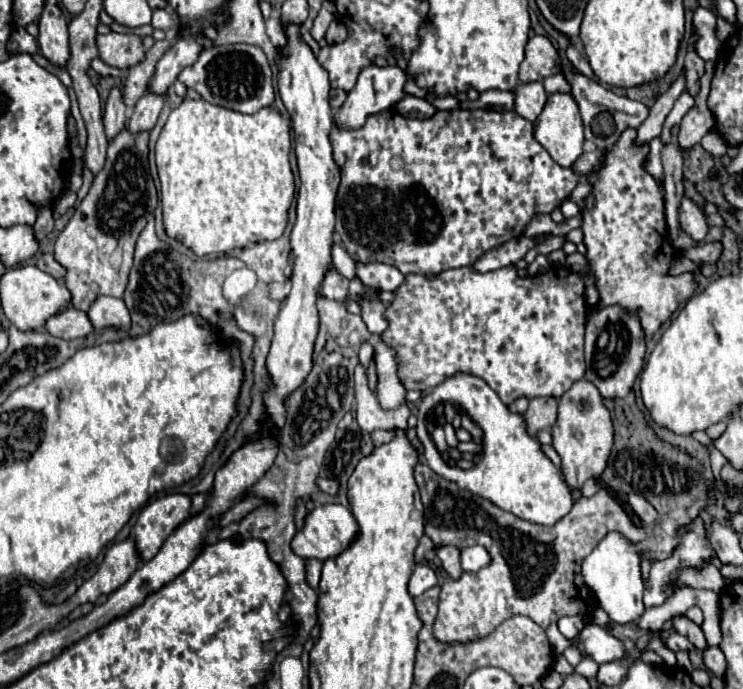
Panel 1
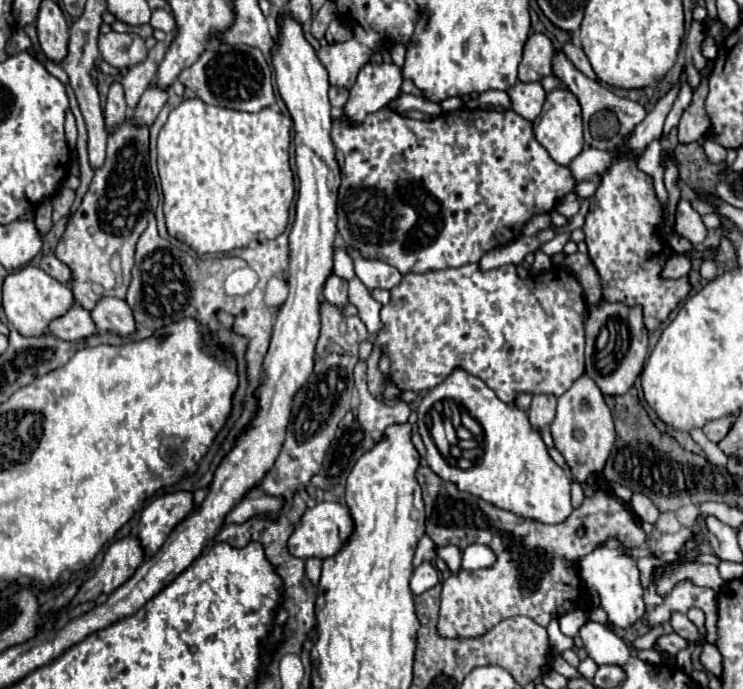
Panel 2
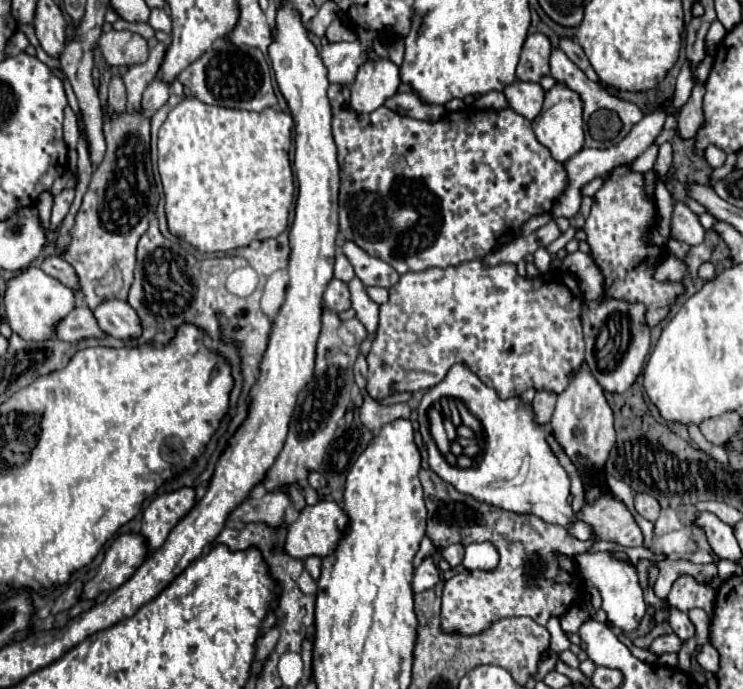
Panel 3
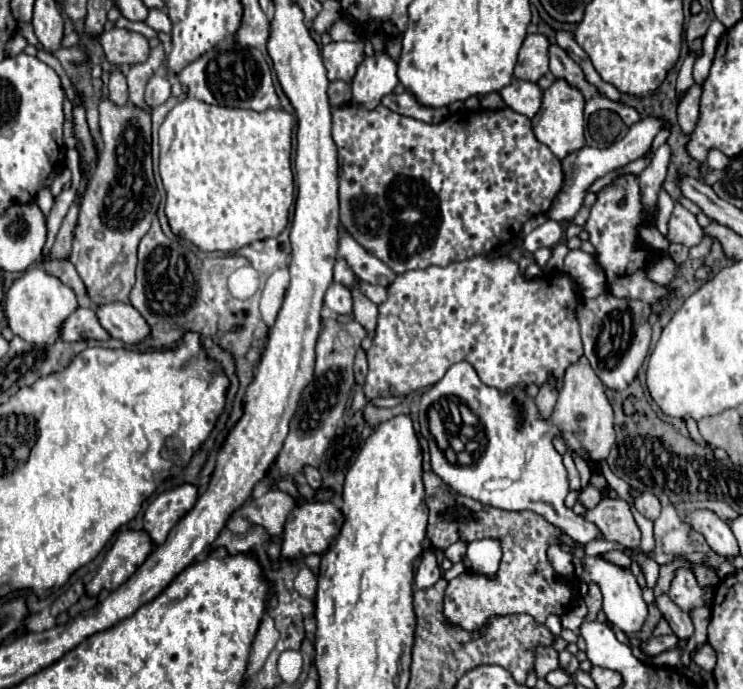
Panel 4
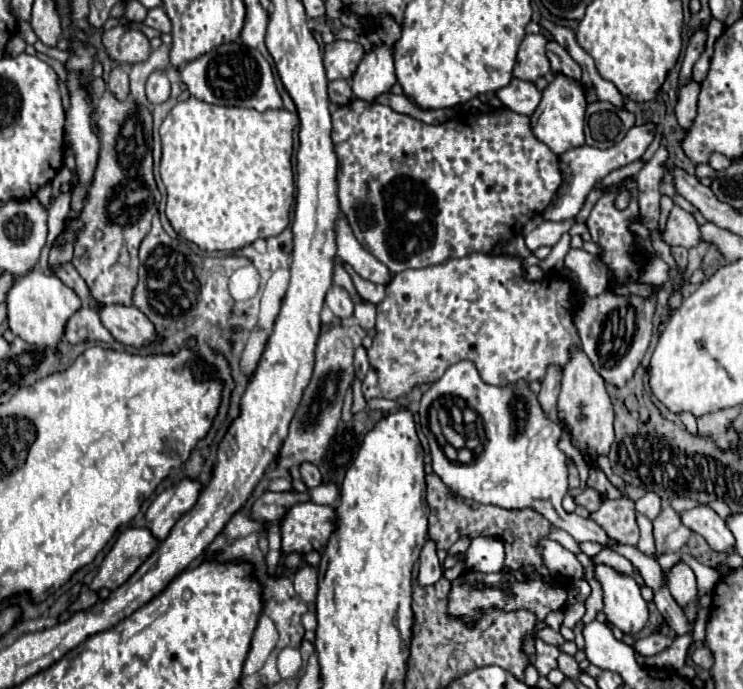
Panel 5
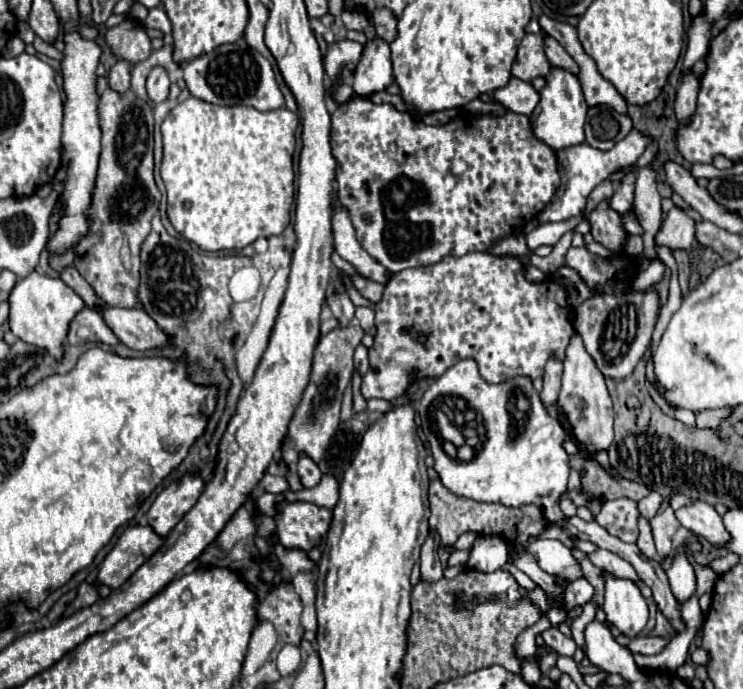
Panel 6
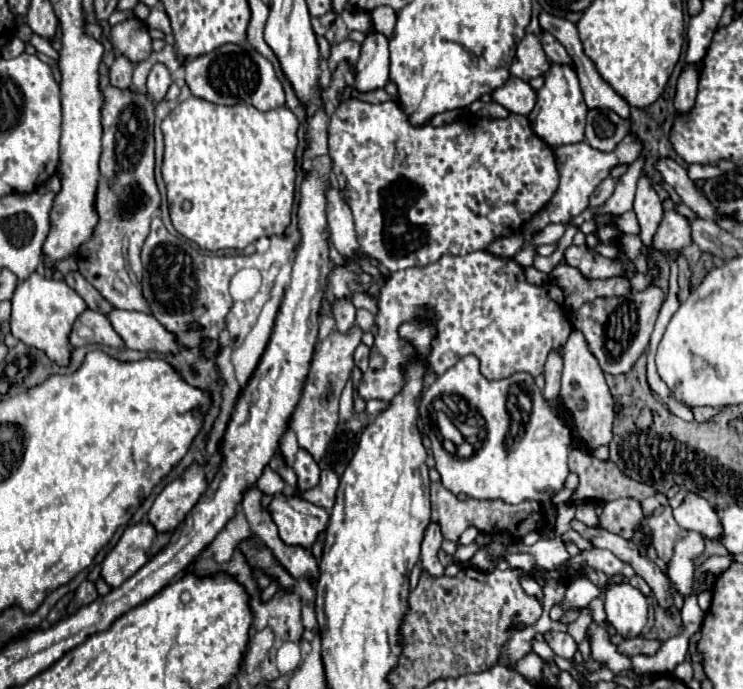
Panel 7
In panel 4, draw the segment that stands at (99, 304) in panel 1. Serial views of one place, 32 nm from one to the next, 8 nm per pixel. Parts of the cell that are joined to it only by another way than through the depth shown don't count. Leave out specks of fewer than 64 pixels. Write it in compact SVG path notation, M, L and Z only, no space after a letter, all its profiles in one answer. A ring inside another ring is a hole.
M104 304L96 310L96 316L110 336L124 344L138 344L150 334L150 326L144 316L130 304Z

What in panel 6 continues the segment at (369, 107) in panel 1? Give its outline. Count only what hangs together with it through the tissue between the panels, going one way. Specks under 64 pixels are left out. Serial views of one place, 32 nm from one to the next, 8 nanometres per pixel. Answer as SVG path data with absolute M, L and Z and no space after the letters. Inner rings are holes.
M382 38L368 40L362 50L362 58L354 70L354 92L358 96L370 96L386 90L392 84L392 60L390 48Z

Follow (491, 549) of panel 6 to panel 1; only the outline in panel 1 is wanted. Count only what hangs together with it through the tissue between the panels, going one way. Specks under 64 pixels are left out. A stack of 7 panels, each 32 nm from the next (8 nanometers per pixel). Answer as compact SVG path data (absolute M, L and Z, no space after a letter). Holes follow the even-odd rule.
M470 546L468 550L462 550L462 570L464 572L476 572L492 562L490 552L484 546Z

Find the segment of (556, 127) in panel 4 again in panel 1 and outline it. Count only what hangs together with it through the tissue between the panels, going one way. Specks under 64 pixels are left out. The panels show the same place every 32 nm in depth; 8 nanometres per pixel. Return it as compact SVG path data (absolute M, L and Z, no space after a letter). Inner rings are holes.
M556 92L556 94L548 96L548 102L546 102L542 114L534 122L534 136L548 150L552 160L558 162L560 166L572 166L574 160L580 158L582 144L584 144L584 132L582 132L580 110L578 110L578 104L572 94Z

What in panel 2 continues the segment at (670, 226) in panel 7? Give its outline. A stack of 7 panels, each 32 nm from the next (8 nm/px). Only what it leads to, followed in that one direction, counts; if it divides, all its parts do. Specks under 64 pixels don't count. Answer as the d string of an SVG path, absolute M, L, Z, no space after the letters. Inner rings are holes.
M680 200L674 214L674 232L692 244L700 244L706 238L706 228L702 224L702 218L696 210L692 210L688 200Z

